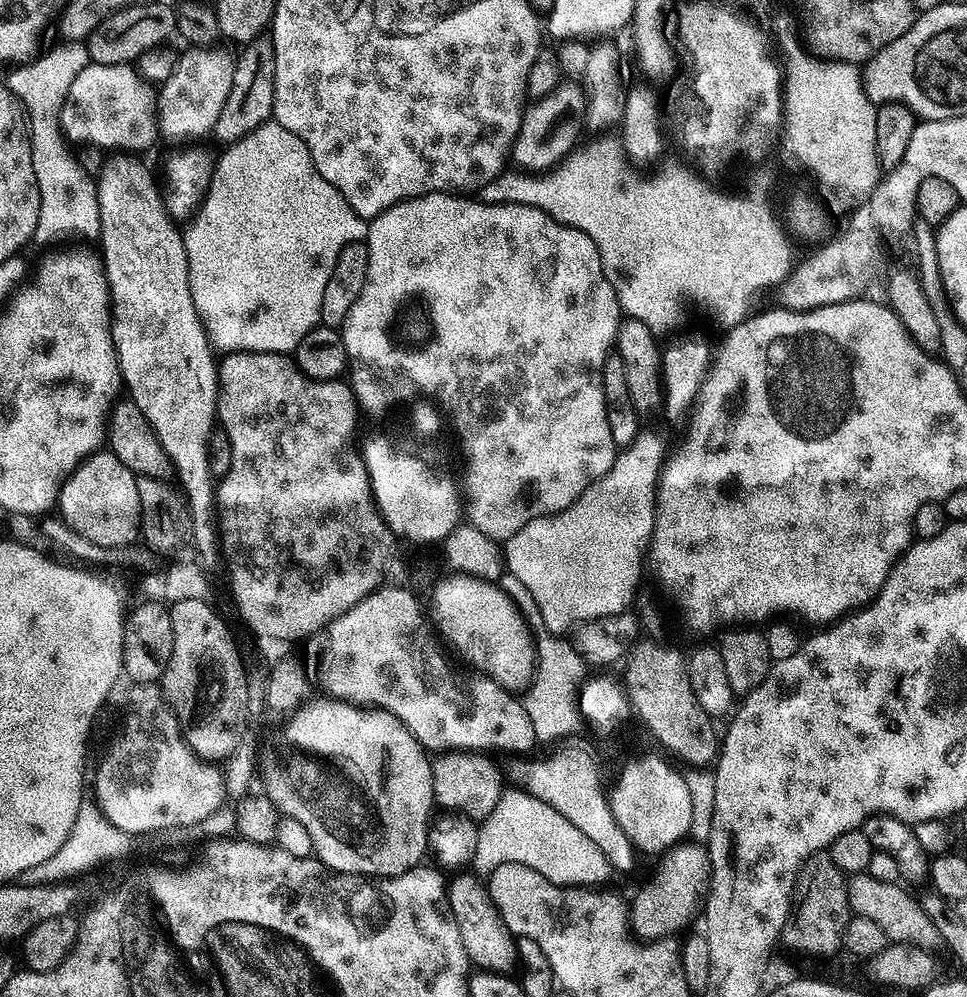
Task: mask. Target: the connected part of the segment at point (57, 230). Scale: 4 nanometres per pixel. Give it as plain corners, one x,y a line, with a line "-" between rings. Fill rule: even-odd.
66,42
62,48
41,51
35,58
11,69
6,87
22,105
26,117
30,154
34,162
34,178
38,182
40,205
35,243
56,244
59,240
92,240
100,238
100,207
96,183
79,159
68,157
66,141
60,131
60,111
70,94
74,78
86,70
88,45

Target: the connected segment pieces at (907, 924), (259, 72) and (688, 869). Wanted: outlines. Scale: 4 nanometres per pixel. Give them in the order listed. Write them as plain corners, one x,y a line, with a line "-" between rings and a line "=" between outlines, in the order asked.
867,871
859,872
853,875
848,881
848,905
852,908
852,916
861,916
862,918
870,918
870,922
882,926
882,934
886,934
888,941
894,944
917,944
919,948
935,949
935,944
941,943
938,930
934,930
934,922
930,922
930,918
926,918
926,910
922,910
919,899
915,895
911,896
907,892
907,887
901,886
899,883
891,884
890,882
878,882
878,878
869,876
=
271,39
252,40
251,43
243,45
239,52
240,57
237,55
234,60
230,98
226,98
226,106
222,106
222,114
218,114
218,122
214,129
214,136
217,136
224,146
246,138
246,134
273,119
276,55
=
684,842
663,853
656,880
646,888
640,888
628,908
630,932
637,941
651,942
675,937
675,932
683,933
696,908
700,896
705,895
710,879
708,850
700,842

